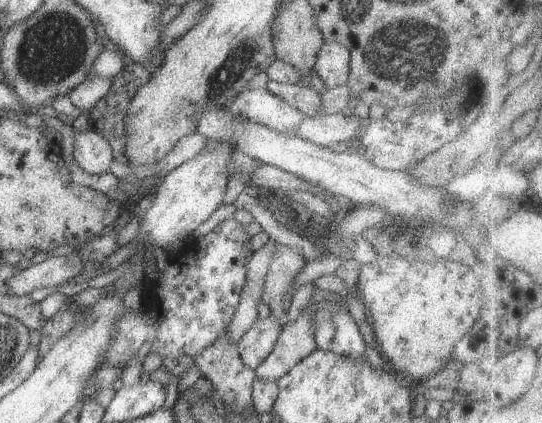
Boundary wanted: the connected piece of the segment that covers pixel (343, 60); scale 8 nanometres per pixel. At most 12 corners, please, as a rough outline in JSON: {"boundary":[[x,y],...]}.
{"boundary":[[325,42],[313,68],[327,90],[347,84],[351,52]]}

